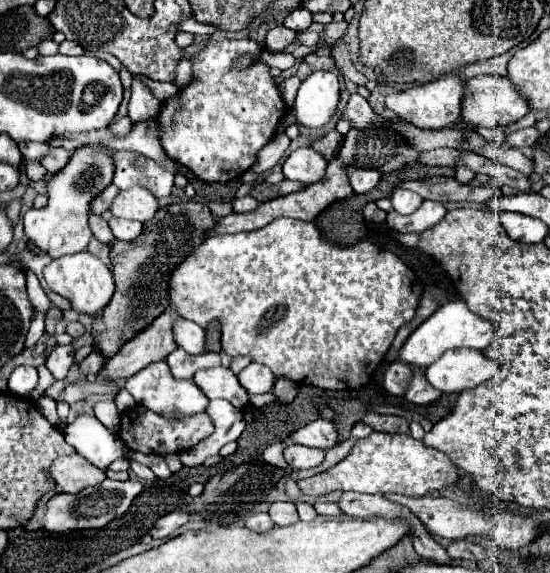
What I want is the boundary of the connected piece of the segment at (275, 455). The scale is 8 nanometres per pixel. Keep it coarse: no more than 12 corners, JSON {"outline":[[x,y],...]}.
{"outline":[[276,439],[262,453],[270,465],[288,467],[284,461],[284,439]]}

